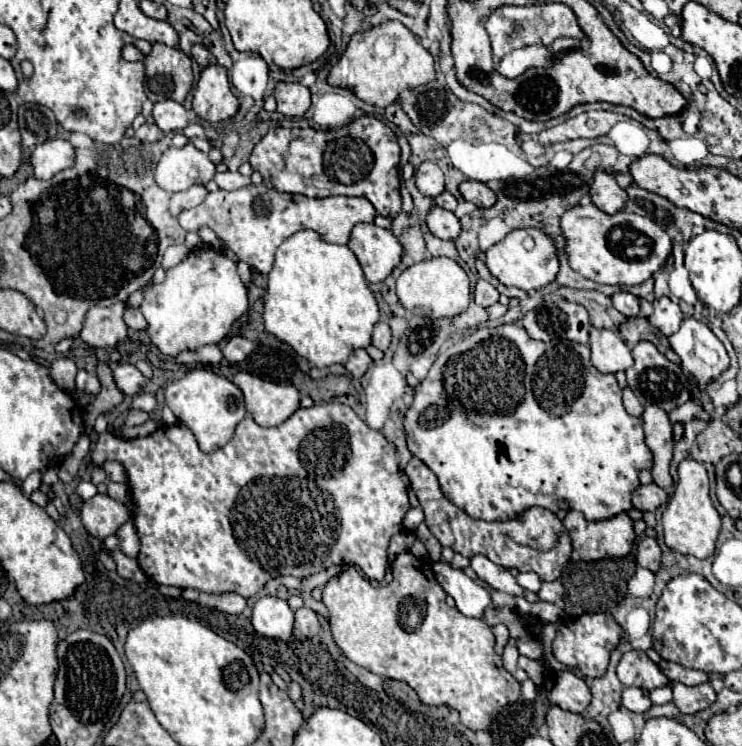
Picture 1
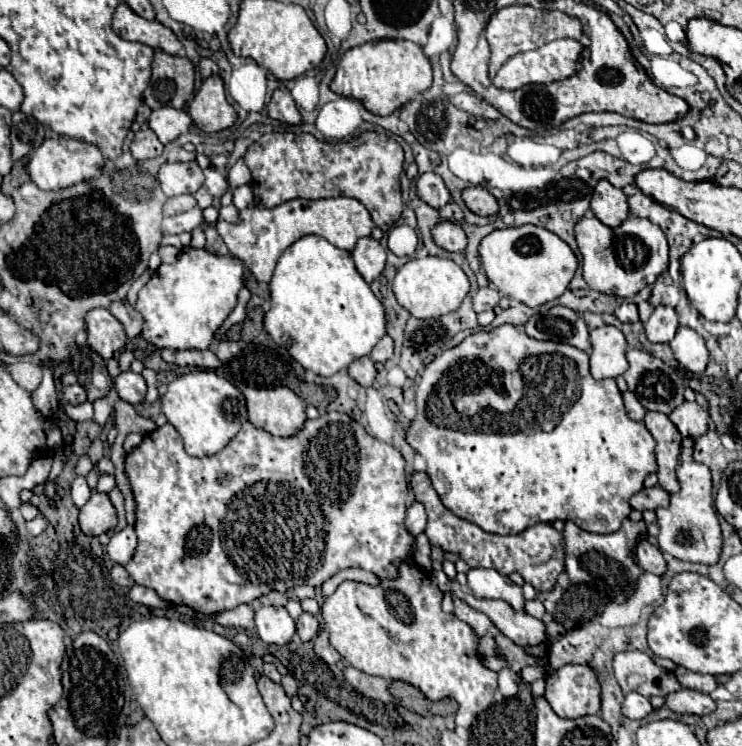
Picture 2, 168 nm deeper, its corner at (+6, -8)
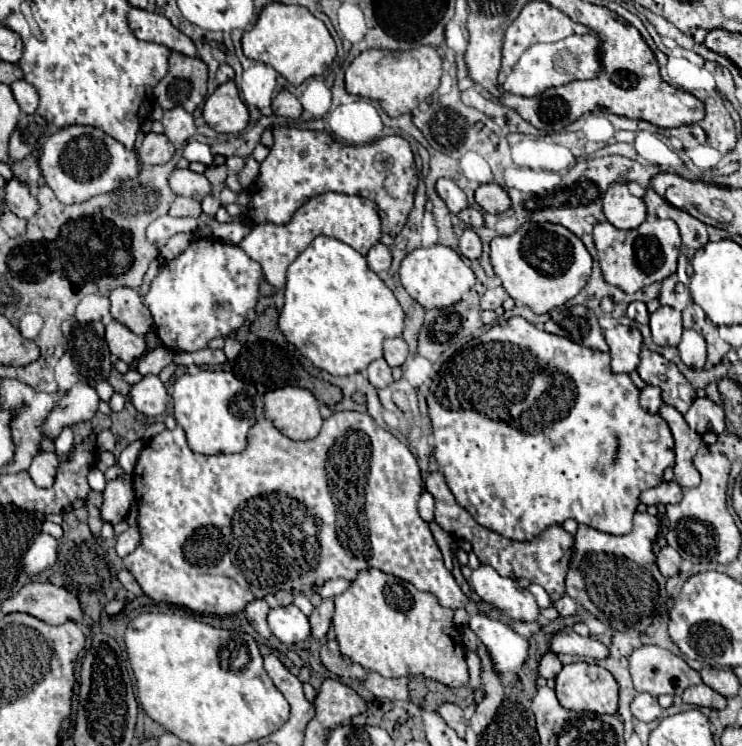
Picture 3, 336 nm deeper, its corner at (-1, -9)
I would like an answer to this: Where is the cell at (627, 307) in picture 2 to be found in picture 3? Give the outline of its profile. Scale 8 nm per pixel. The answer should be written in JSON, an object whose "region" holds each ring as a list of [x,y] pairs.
{"region":[[[638,301],[629,304],[626,316],[640,324],[648,324],[650,319],[646,304]]]}

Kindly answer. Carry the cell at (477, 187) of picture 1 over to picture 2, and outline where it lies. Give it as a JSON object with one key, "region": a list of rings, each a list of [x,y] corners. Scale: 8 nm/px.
{"region":[[[470,186],[462,192],[464,204],[478,216],[494,216],[498,212],[496,198],[482,186]]]}

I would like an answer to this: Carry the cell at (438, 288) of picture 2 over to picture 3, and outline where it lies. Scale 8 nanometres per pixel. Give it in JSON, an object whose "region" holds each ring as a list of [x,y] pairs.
{"region":[[[433,245],[433,247],[417,247],[411,253],[405,255],[399,267],[399,277],[407,293],[423,307],[449,307],[457,303],[473,285],[475,285],[475,273],[469,265],[461,259],[461,255],[445,245]]]}

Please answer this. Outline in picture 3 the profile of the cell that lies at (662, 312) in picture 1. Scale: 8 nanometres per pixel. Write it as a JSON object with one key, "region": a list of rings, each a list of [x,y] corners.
{"region":[[[659,307],[651,313],[651,333],[657,345],[679,345],[681,341],[681,311],[673,307]]]}

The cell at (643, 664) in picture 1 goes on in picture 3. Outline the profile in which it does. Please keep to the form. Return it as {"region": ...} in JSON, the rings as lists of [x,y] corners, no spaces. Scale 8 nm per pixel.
{"region":[[[655,645],[635,649],[629,657],[629,669],[635,689],[655,697],[663,693],[681,697],[687,687],[701,683],[699,673],[683,657]]]}

